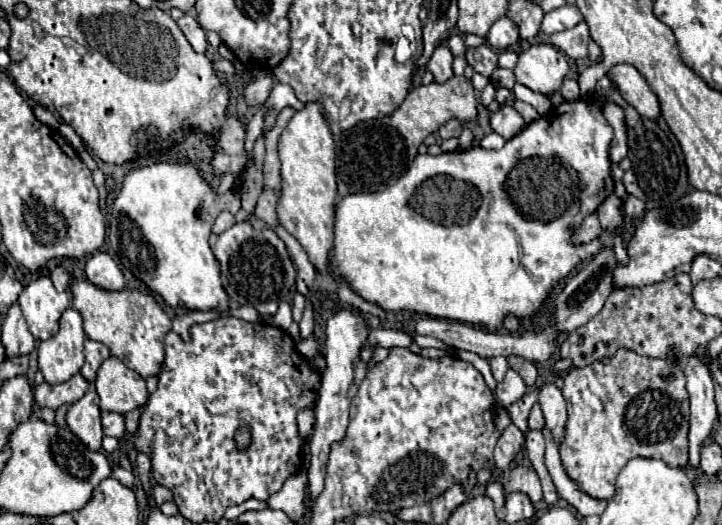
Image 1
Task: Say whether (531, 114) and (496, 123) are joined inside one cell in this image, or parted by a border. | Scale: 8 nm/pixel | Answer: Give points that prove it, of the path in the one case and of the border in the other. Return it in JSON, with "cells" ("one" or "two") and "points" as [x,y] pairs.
{"cells":"two","points":[[514,106],[517,109],[517,112],[519,112],[519,114],[523,116],[525,122],[528,125]]}

